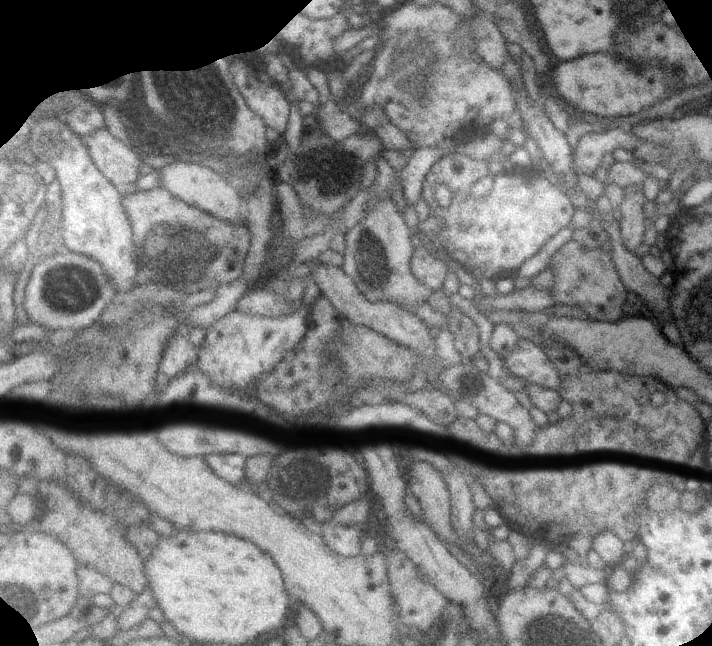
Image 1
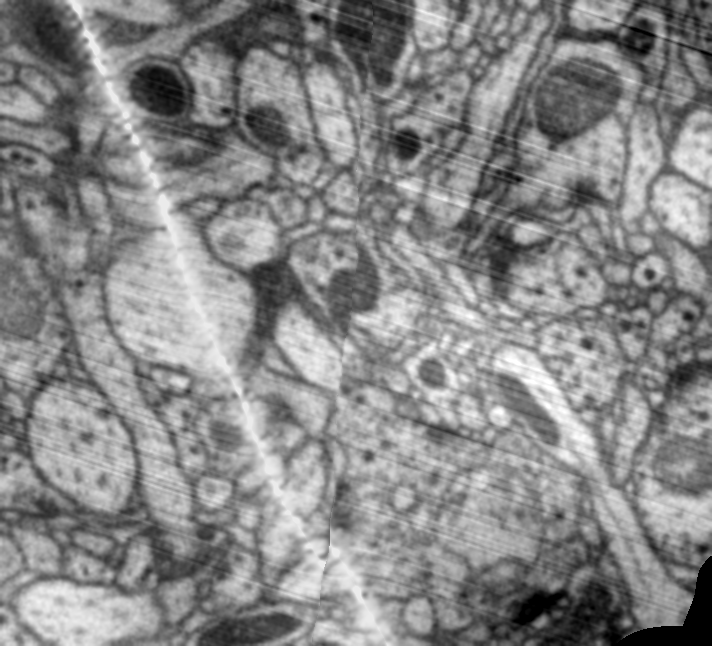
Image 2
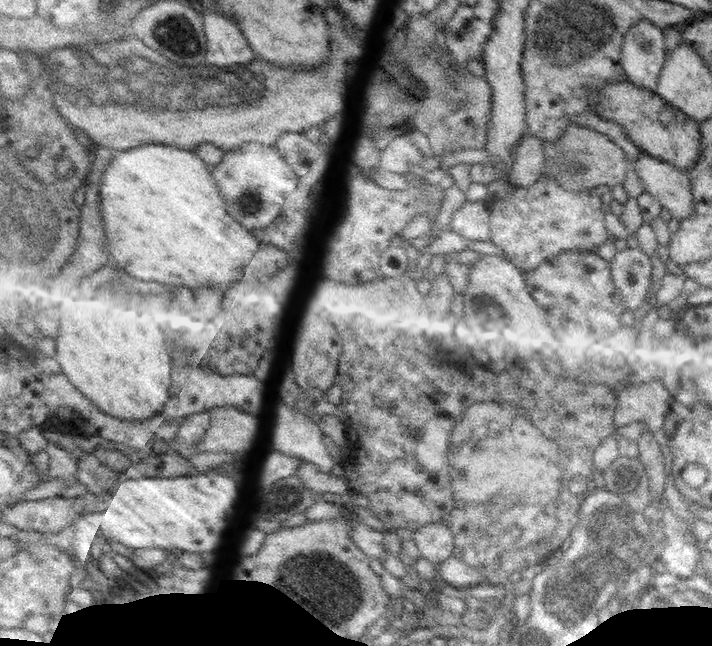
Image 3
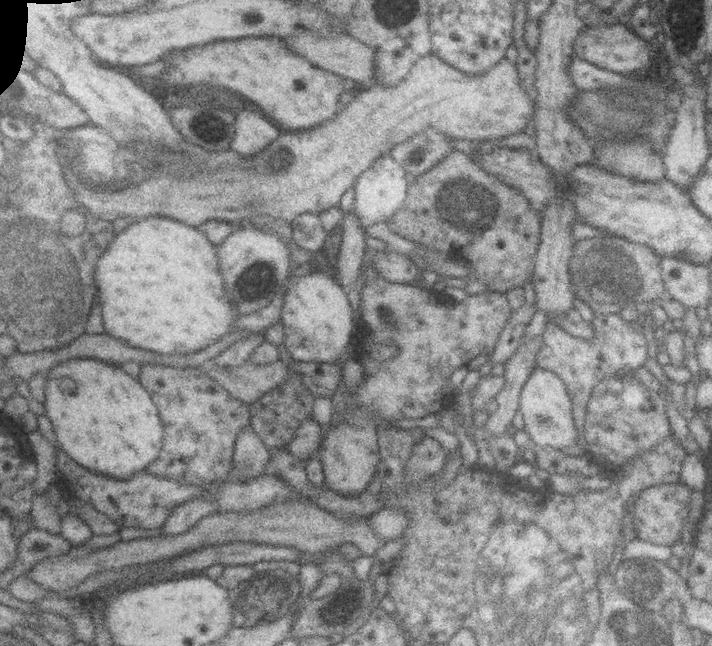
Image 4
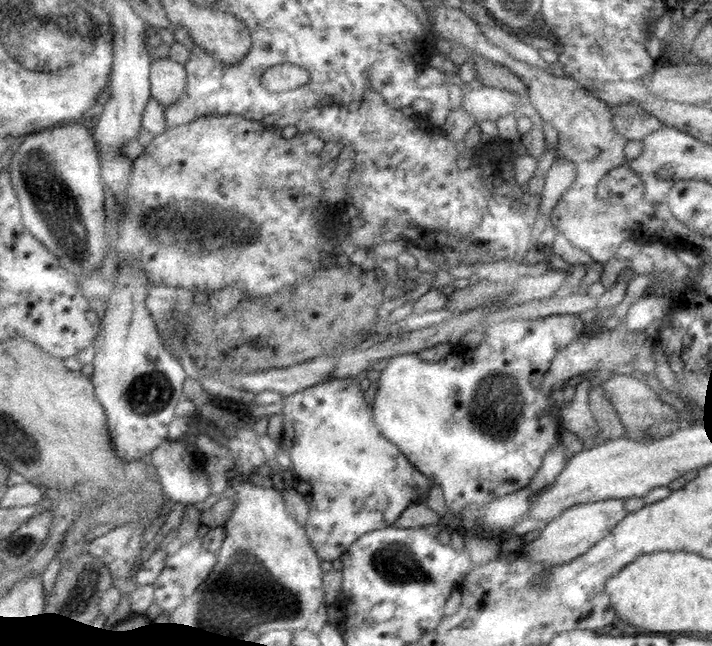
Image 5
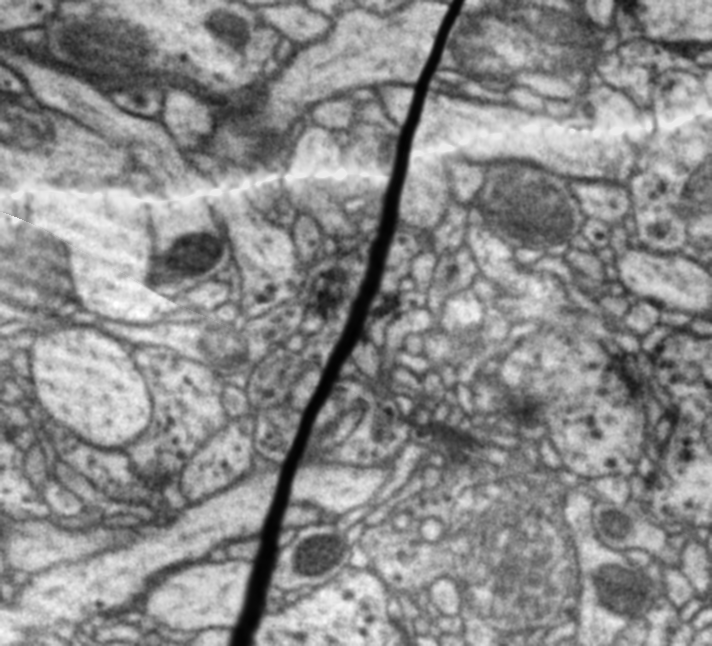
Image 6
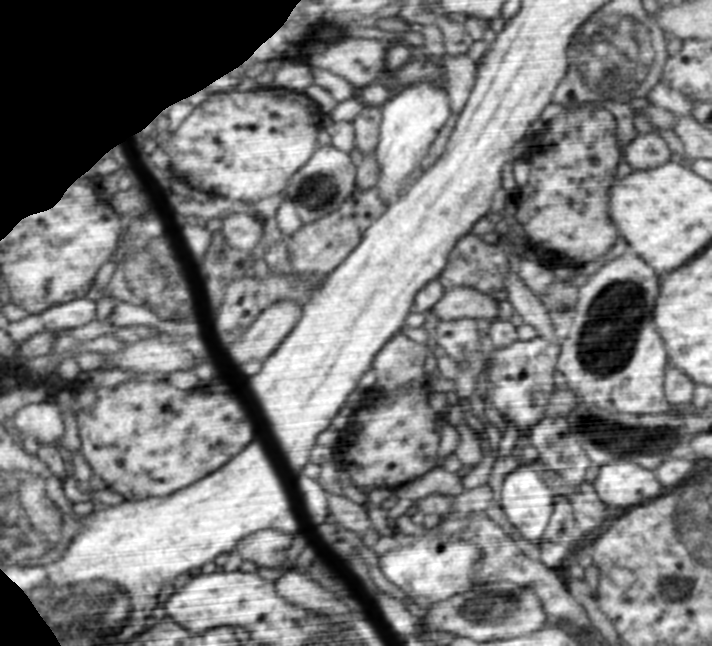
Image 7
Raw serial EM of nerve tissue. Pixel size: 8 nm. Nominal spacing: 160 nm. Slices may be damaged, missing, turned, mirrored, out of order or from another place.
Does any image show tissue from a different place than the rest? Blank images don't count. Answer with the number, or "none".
5

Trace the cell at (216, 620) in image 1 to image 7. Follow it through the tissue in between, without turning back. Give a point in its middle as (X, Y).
(666, 214)

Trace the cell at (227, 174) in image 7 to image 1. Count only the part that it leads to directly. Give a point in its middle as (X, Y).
(547, 628)

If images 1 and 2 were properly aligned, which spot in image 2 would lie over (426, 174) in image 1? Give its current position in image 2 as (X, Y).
(517, 187)

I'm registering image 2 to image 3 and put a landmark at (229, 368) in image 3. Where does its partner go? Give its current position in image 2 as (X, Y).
(173, 473)

